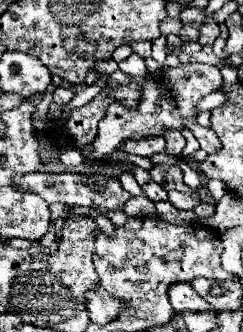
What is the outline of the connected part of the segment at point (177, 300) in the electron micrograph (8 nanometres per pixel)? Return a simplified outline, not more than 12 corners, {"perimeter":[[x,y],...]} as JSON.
{"perimeter":[[173,284],[169,300],[175,312],[205,312],[211,304],[191,284]]}

